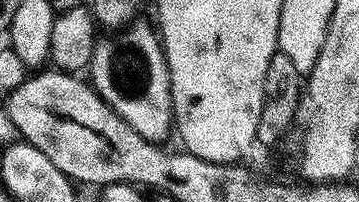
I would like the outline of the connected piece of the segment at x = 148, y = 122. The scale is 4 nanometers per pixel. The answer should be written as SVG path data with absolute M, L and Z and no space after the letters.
M135 21L117 35L115 42L99 41L88 71L98 95L144 140L166 144L175 129L174 101L166 51L153 25Z

